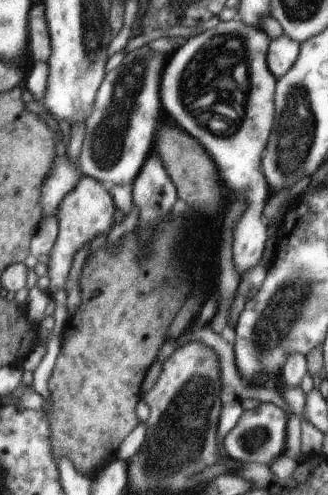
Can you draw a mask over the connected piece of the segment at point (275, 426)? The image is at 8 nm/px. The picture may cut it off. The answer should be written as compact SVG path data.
M259 402L250 411L242 411L238 423L224 435L222 447L228 457L242 463L272 463L284 447L286 415L270 402Z

